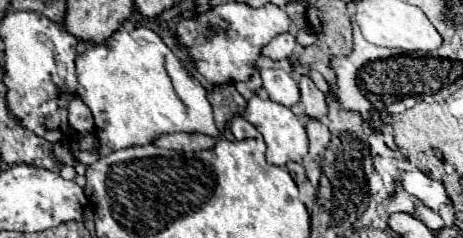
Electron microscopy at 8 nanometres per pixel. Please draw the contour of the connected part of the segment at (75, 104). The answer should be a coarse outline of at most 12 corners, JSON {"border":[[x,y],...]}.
{"border":[[78,96],[68,120],[78,134],[94,132],[92,112]]}

